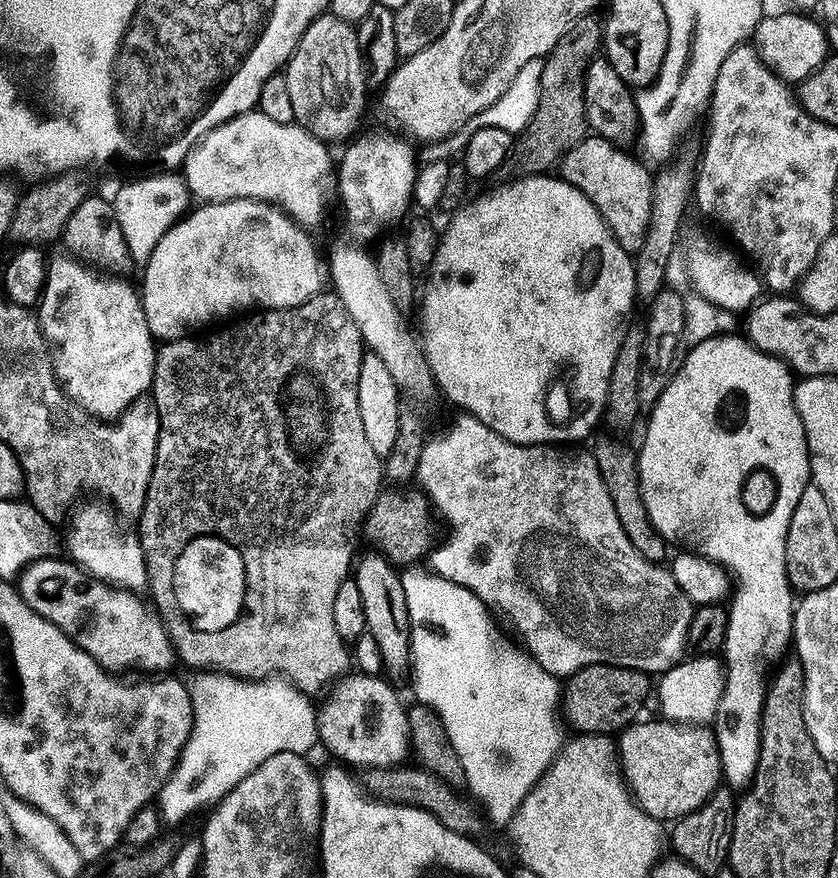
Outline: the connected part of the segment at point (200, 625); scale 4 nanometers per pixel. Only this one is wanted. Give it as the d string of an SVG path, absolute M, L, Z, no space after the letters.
M203 543L203 548L187 546L178 556L172 576L173 605L188 618L196 631L205 636L216 636L239 621L244 609L246 578L240 558L227 549L218 550L210 544L213 543Z

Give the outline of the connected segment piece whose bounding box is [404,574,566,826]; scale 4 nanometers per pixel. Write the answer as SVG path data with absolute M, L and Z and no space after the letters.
M435 574L427 575L418 580L404 580L412 688L420 699L417 701L440 717L448 735L448 744L460 759L458 768L467 780L467 791L473 792L471 795L491 823L493 820L504 826L520 809L530 790L547 774L548 767L554 763L565 743L565 729L558 711L562 684L557 677L542 671L536 661L523 651L496 648L496 640L492 637L493 617L484 602L472 592Z

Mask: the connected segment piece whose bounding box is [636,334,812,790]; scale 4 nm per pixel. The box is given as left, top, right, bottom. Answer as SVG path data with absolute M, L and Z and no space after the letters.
M736 335L715 336L687 349L678 374L651 405L652 417L648 420L648 433L638 447L636 472L640 476L640 498L653 531L669 545L677 544L677 549L703 556L736 575L732 605L726 608L728 625L722 645L724 693L718 702L714 735L727 787L744 790L755 781L760 761L764 671L771 660L779 661L792 644L794 589L788 583L784 565L786 530L812 471L802 418L792 400L792 369L778 357L758 350L743 335Z

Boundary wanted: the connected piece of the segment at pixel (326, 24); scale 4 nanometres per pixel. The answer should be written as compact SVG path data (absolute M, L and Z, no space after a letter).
M331 14L312 20L292 57L282 69L294 121L325 142L344 140L360 124L370 85L364 70L362 44L353 25Z

